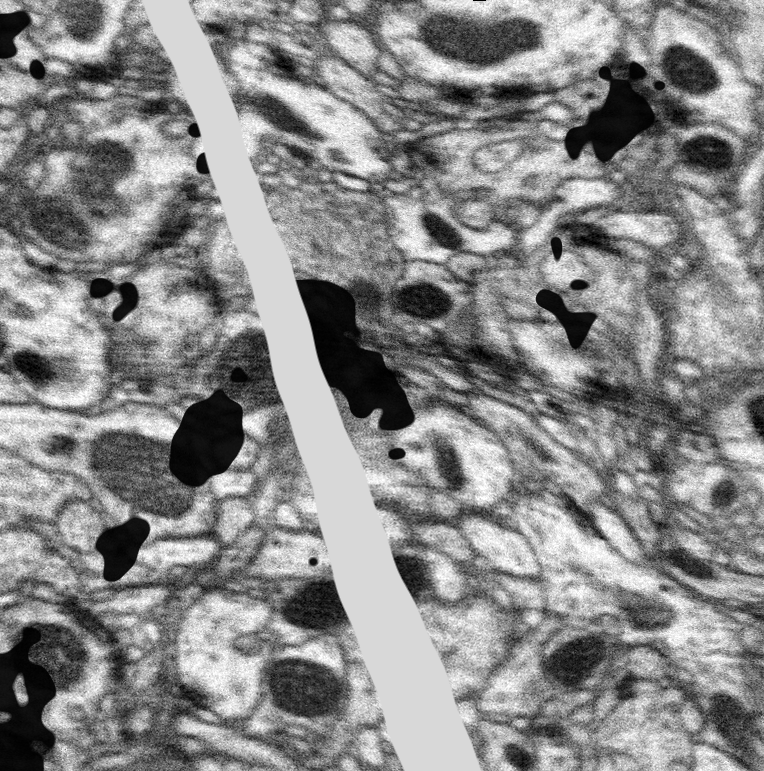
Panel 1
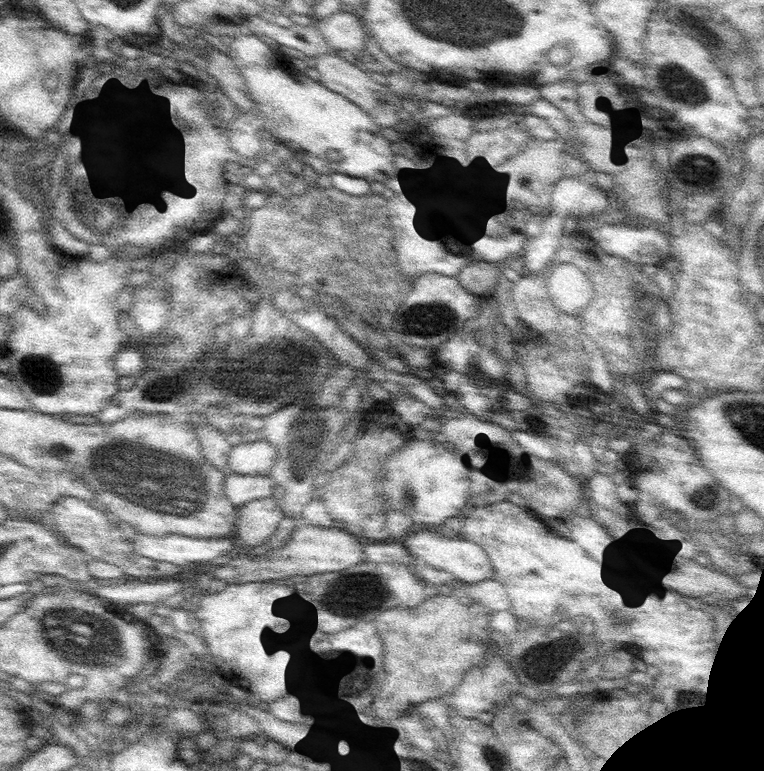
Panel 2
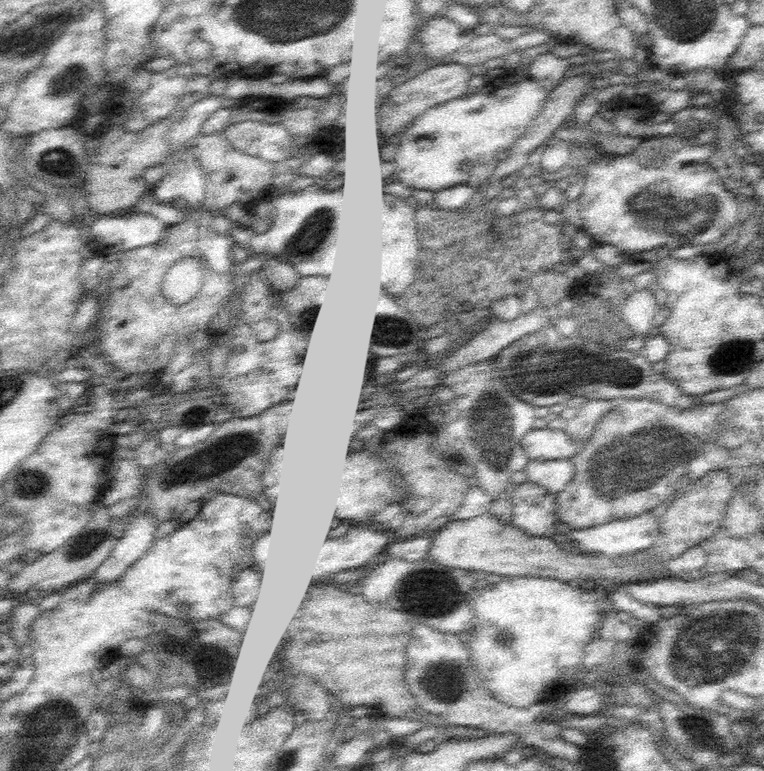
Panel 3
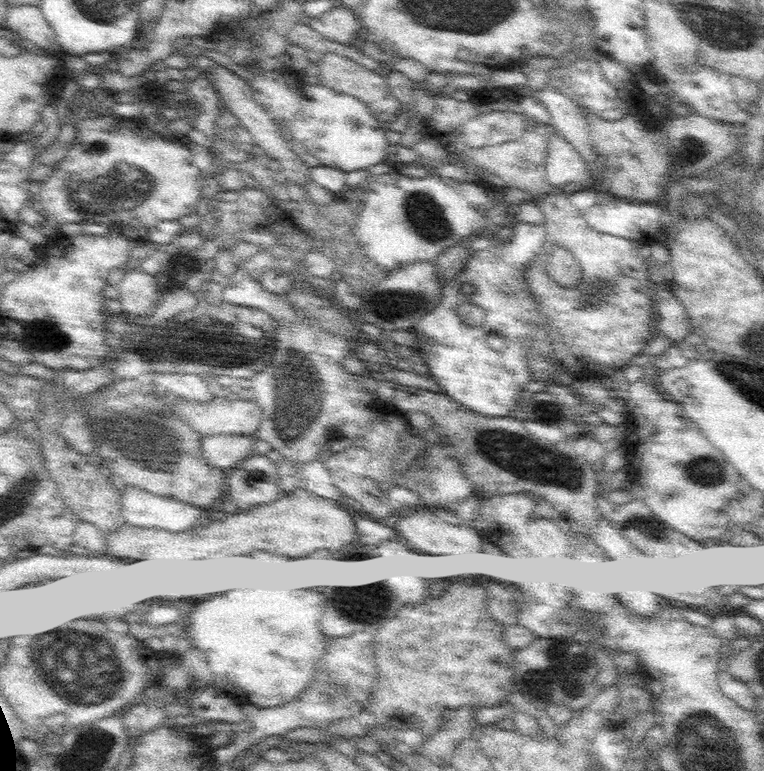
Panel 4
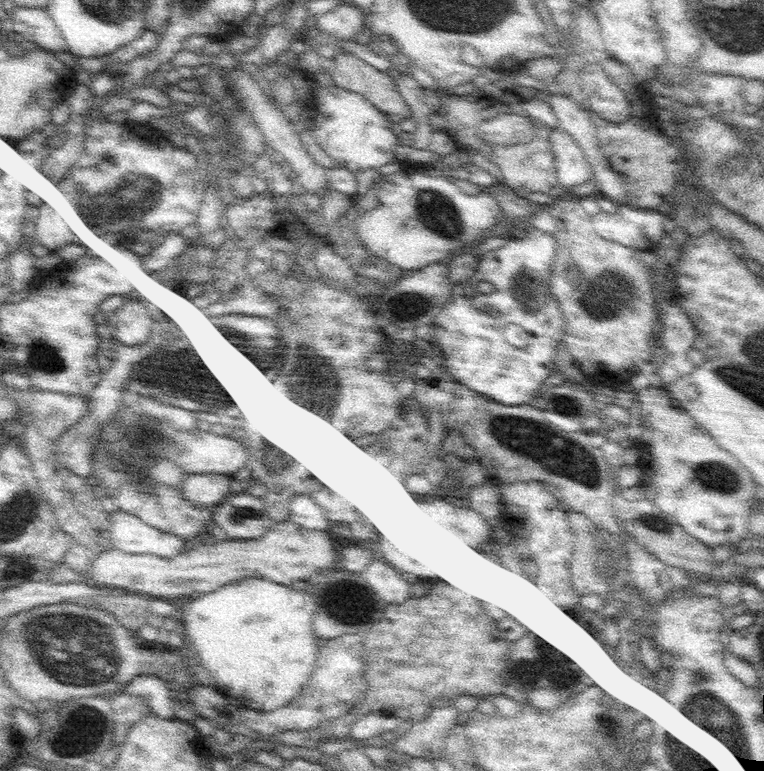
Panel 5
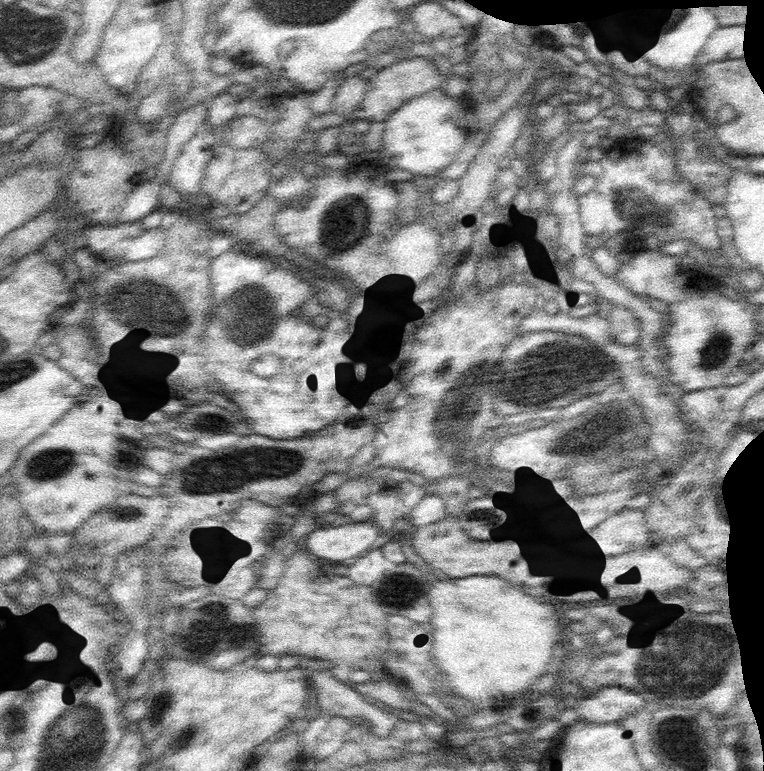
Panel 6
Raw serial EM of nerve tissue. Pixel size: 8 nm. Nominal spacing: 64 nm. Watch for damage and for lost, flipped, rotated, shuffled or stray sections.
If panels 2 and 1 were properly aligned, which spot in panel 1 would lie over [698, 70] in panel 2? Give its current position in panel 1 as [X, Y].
[703, 51]

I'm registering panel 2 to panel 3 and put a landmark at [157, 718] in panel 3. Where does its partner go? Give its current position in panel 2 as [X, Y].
[594, 712]

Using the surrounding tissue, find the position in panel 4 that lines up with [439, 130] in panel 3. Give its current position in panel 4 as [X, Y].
[344, 116]

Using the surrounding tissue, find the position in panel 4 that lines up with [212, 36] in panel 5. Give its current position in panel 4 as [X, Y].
[200, 39]

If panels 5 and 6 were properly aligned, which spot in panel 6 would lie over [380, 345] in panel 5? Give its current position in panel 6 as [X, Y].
[402, 381]

